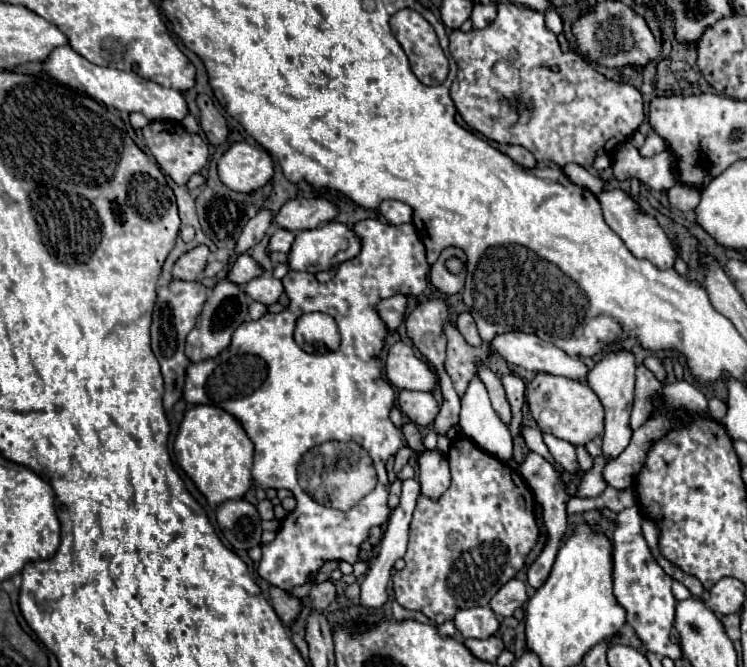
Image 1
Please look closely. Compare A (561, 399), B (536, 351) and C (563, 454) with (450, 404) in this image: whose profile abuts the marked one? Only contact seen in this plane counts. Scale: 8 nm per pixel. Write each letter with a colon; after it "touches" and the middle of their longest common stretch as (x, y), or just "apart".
A: apart
B: apart
C: apart

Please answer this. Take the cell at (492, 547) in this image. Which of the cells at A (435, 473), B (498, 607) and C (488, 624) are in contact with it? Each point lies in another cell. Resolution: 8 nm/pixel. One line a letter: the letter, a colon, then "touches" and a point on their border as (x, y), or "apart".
A: touches (447, 487)
B: touches (499, 589)
C: touches (468, 608)

